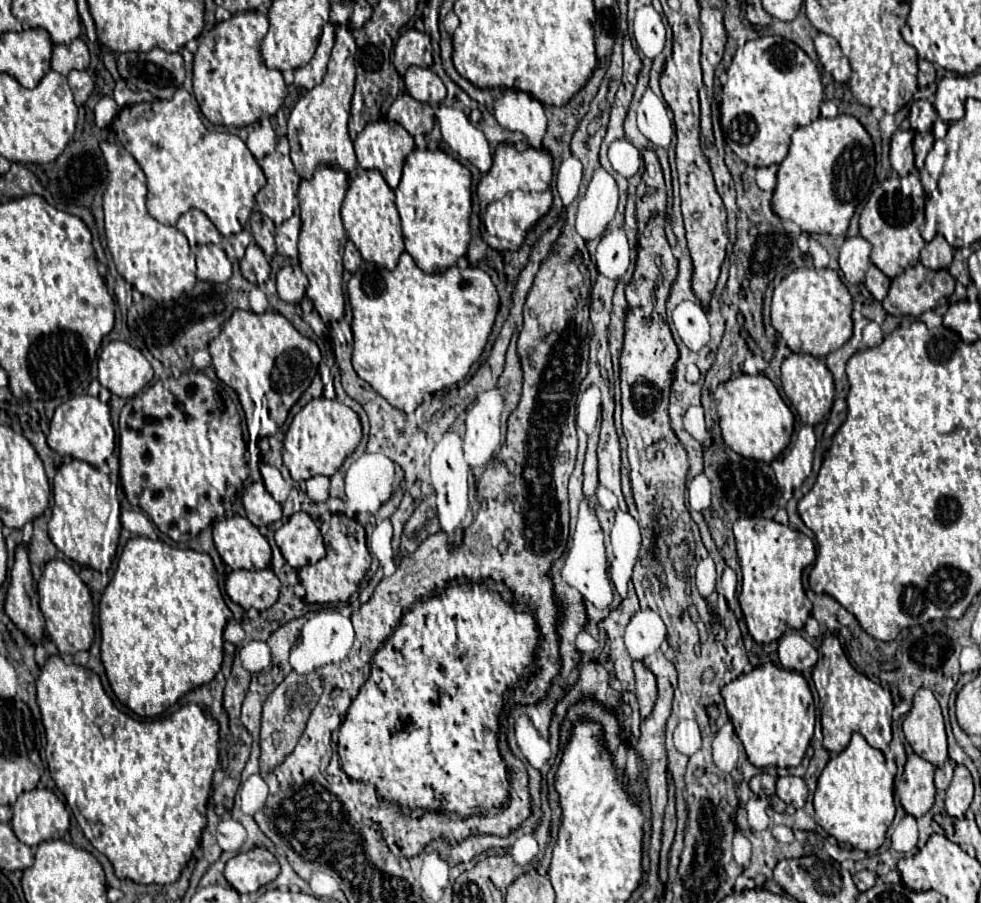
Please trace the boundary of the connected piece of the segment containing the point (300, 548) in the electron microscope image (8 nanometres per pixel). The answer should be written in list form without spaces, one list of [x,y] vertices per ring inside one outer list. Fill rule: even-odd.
[[[294,513],[286,525],[276,531],[276,545],[290,567],[302,569],[324,557],[324,543],[318,525],[308,513]]]

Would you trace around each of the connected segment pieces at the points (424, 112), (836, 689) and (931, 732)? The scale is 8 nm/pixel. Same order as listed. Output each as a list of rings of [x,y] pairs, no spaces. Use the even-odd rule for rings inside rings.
[[[404,93],[392,103],[386,119],[400,123],[410,135],[428,135],[434,127],[434,109]]]
[[[826,635],[822,645],[818,647],[818,653],[820,659],[814,667],[812,679],[820,695],[824,747],[832,755],[838,755],[848,747],[852,733],[862,733],[872,747],[880,749],[886,757],[892,757],[888,749],[888,743],[892,739],[890,727],[892,727],[892,709],[894,709],[890,691],[854,669],[848,657],[844,655],[840,641],[834,635]]]
[[[920,689],[914,695],[912,709],[904,719],[904,735],[912,751],[934,767],[942,767],[948,761],[944,719],[932,691]]]

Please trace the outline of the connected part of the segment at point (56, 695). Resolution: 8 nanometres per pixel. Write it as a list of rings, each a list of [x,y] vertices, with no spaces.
[[[50,657],[46,661],[46,665],[42,667],[42,673],[36,681],[36,691],[38,691],[38,705],[42,711],[42,724],[46,729],[48,769],[56,787],[66,797],[66,803],[70,807],[72,815],[78,819],[80,827],[84,829],[84,835],[90,839],[90,843],[100,853],[104,853],[110,859],[118,879],[130,879],[130,881],[140,883],[140,885],[176,883],[180,879],[184,865],[192,859],[192,853],[196,851],[200,837],[202,837],[202,831],[206,829],[206,823],[208,823],[206,821],[206,805],[208,805],[208,797],[210,797],[210,789],[212,789],[212,775],[214,775],[214,769],[218,765],[218,749],[216,749],[218,725],[216,725],[216,721],[212,721],[196,703],[188,703],[186,707],[178,709],[176,713],[172,713],[170,717],[164,717],[160,721],[148,721],[148,723],[136,721],[136,719],[128,717],[126,713],[122,713],[114,707],[112,699],[104,693],[104,687],[102,687],[96,673],[92,673],[90,669],[84,669],[80,665],[74,665],[74,663],[68,665],[60,657]]]

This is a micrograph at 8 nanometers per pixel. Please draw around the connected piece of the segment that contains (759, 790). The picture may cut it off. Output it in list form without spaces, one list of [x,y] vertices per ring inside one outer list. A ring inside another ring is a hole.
[[[760,773],[750,781],[750,789],[758,795],[758,797],[770,797],[776,791],[776,777],[768,775],[768,773]]]

